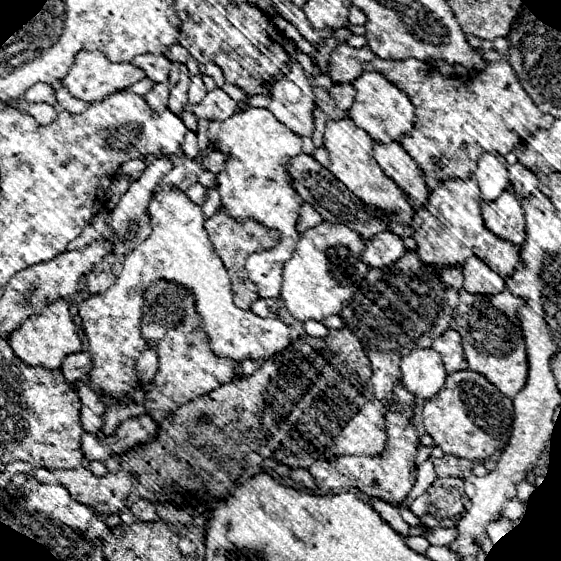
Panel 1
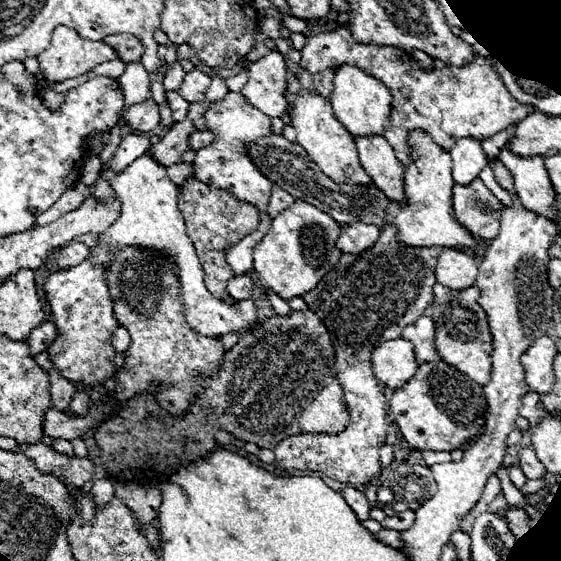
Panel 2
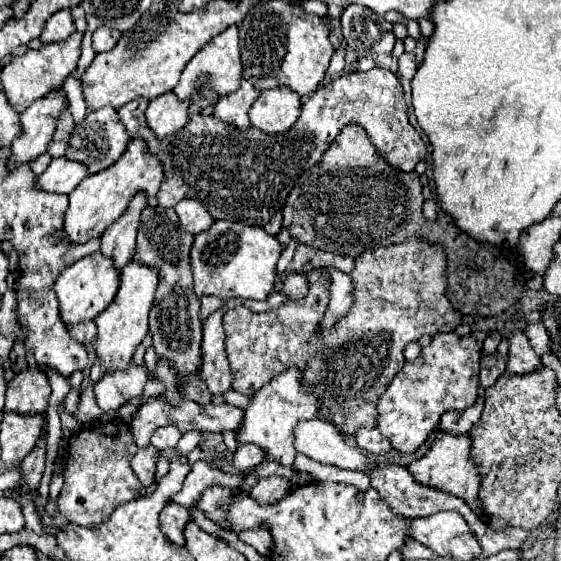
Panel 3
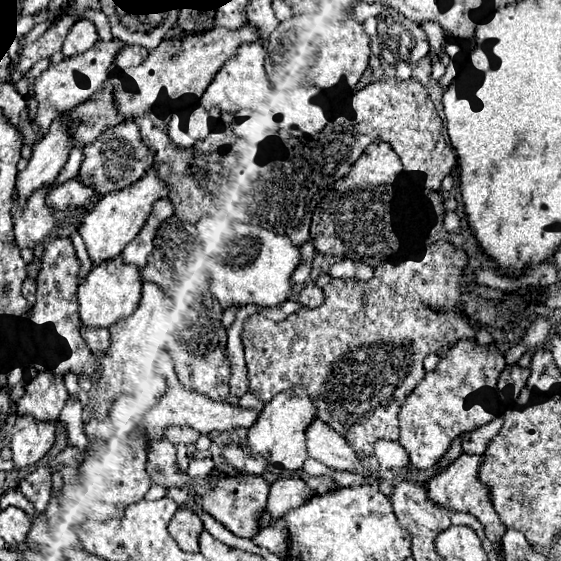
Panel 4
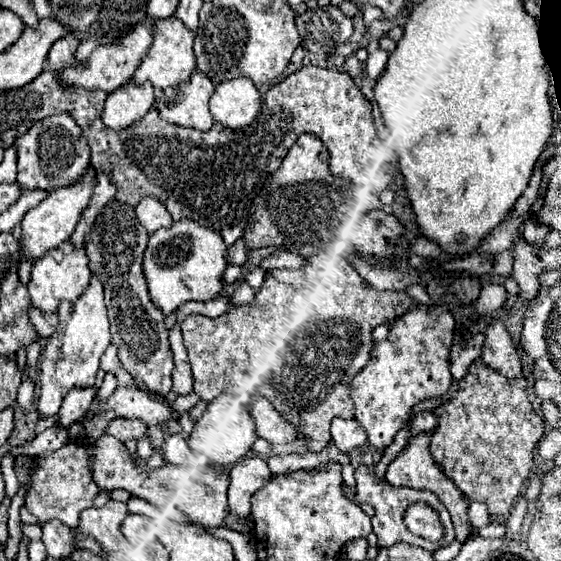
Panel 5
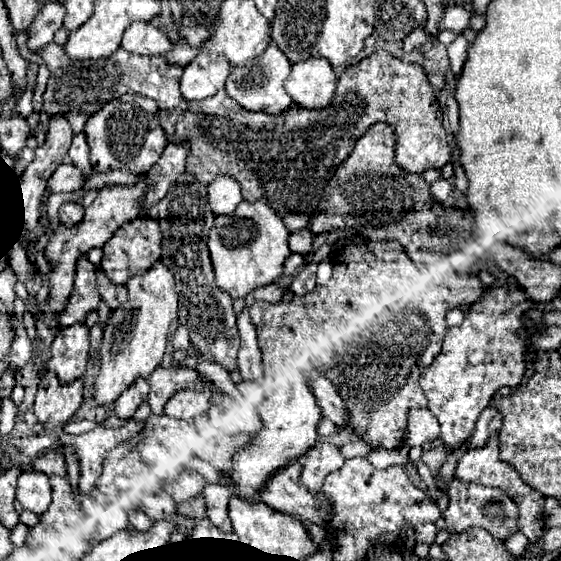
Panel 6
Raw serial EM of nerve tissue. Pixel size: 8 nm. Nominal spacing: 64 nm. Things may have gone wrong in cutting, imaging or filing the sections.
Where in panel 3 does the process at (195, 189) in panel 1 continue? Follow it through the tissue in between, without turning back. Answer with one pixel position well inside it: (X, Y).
(237, 399)

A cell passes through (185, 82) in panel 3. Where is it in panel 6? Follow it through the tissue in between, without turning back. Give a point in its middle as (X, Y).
(244, 33)

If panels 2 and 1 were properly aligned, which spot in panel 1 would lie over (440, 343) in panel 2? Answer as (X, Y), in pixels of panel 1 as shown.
(470, 353)

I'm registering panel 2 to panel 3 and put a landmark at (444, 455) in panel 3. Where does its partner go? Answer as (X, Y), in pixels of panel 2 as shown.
(18, 302)

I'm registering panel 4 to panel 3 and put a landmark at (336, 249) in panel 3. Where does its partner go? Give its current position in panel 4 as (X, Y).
(362, 256)

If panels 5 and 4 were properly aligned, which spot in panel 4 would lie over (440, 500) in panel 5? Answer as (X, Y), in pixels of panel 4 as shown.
(480, 530)

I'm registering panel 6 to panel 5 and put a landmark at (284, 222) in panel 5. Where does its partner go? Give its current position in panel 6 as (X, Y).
(357, 206)

